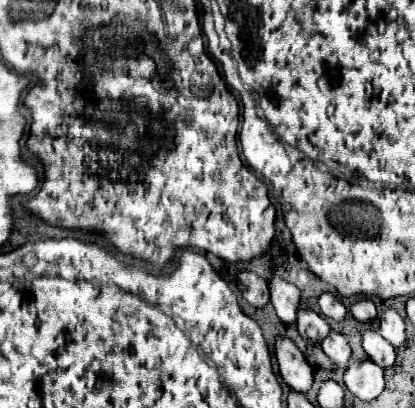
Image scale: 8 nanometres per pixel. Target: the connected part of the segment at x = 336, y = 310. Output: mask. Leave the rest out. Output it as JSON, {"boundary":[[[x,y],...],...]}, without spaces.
{"boundary":[[[329,292],[321,294],[319,296],[319,308],[321,308],[321,314],[325,318],[331,318],[335,322],[343,322],[345,320],[347,310],[345,310],[345,306],[339,302],[339,298],[335,294],[329,294]]]}

